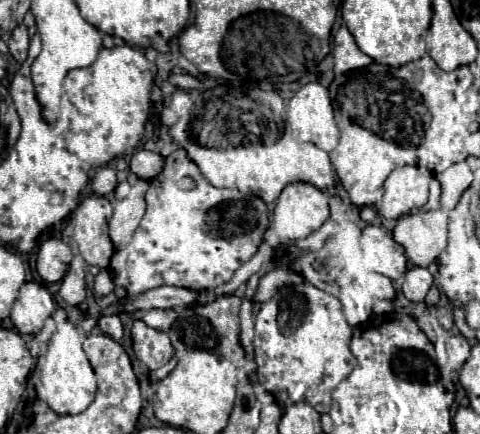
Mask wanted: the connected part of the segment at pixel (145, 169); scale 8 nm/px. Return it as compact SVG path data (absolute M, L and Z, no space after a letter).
M146 149L137 150L129 162L129 170L142 180L150 180L160 174L165 158Z

